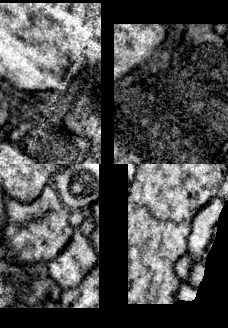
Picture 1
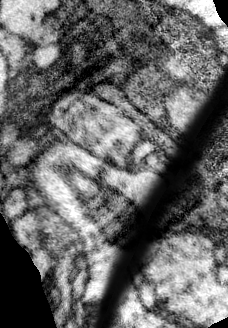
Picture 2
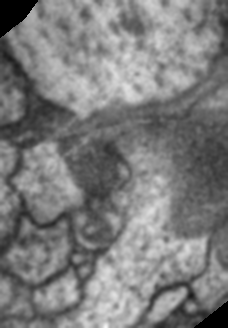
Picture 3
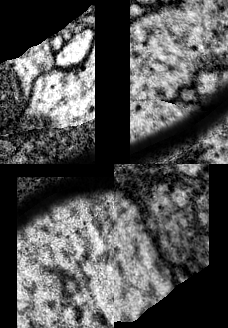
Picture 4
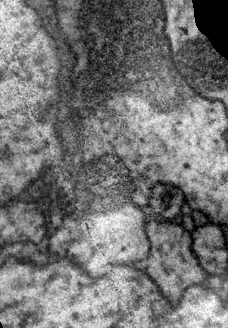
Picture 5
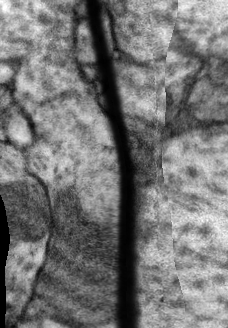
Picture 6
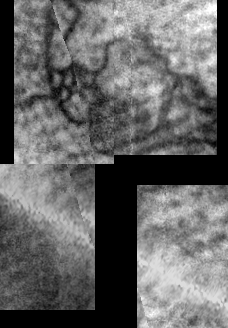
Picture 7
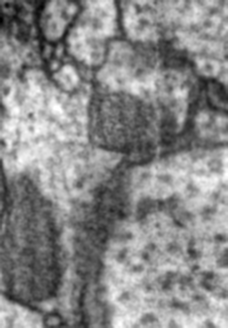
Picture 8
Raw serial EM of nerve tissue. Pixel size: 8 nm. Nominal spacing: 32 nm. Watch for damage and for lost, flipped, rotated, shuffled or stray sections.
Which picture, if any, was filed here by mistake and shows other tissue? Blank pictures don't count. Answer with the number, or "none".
2

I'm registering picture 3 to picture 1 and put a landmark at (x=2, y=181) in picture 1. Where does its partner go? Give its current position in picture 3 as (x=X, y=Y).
(x=24, y=193)

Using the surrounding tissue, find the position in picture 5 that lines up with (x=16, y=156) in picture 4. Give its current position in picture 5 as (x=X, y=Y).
(x=144, y=40)

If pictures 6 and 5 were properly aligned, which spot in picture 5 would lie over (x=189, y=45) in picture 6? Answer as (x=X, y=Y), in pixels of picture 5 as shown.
(x=69, y=262)

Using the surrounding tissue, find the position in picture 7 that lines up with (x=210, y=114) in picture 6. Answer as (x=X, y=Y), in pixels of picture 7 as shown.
(x=190, y=132)

